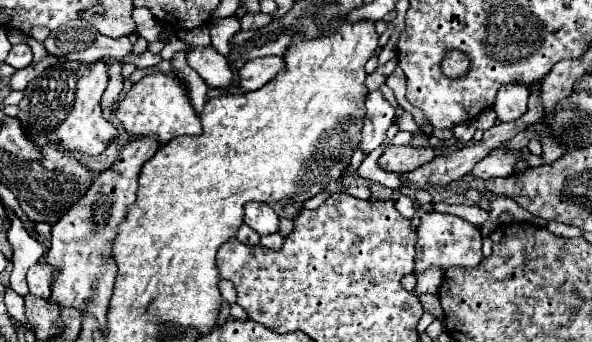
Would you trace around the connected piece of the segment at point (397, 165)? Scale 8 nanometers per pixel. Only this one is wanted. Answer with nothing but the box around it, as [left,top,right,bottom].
[379,146,435,174]

